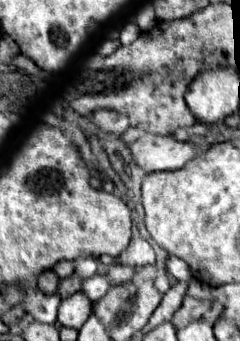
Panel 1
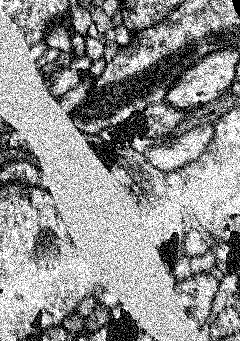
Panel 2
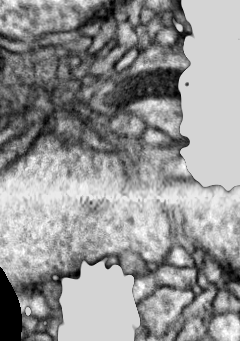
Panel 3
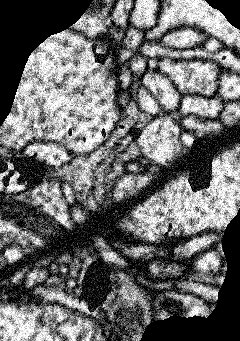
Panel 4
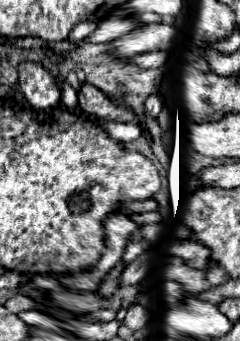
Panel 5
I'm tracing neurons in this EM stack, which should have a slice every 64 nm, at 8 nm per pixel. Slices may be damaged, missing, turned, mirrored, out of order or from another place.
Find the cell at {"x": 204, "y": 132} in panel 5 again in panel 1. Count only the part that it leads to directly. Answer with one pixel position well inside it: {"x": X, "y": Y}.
{"x": 213, "y": 97}

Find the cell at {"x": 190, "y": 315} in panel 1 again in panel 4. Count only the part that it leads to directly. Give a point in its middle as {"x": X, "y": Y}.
{"x": 133, "y": 36}

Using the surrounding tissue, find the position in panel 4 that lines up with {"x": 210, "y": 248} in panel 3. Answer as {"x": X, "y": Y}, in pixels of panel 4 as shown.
{"x": 116, "y": 87}

